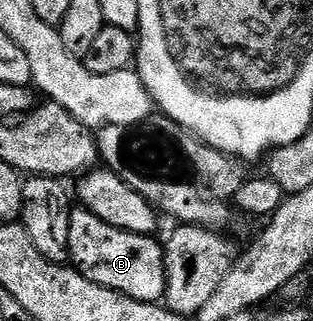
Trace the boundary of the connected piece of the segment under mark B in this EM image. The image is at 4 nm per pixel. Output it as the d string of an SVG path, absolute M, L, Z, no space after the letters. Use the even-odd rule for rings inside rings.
M70 209L68 223L68 257L73 268L86 276L92 283L137 301L157 302L166 289L163 246L154 242L153 236L120 231L104 219L92 215L87 209Z

